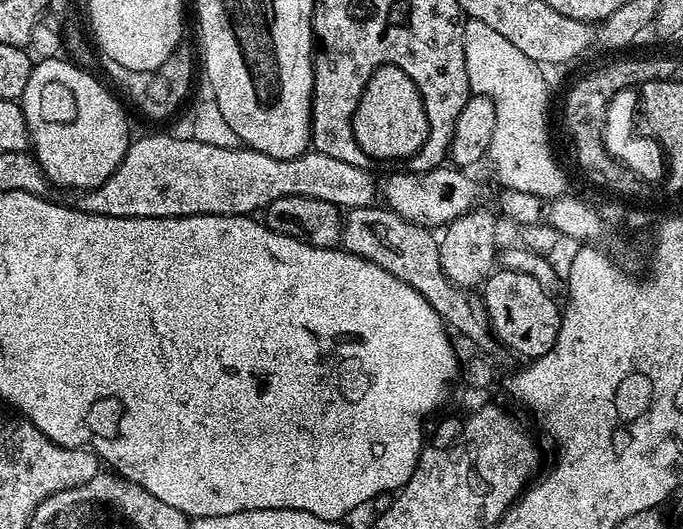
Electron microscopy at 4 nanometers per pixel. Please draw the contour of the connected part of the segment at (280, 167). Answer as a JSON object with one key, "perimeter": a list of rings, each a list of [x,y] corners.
{"perimeter":[[[144,136],[141,140],[133,139],[129,143],[126,154],[118,166],[118,170],[114,170],[114,174],[110,174],[110,178],[106,178],[106,182],[102,182],[102,186],[81,191],[77,195],[80,197],[74,200],[74,204],[81,212],[89,212],[90,214],[98,214],[99,216],[113,216],[114,218],[122,218],[123,216],[137,216],[138,218],[166,218],[167,216],[247,216],[249,214],[259,213],[261,210],[267,208],[270,202],[274,202],[274,198],[286,198],[287,196],[318,198],[324,202],[335,204],[341,210],[370,208],[378,200],[378,180],[375,180],[368,171],[369,169],[367,167],[359,168],[358,166],[350,166],[350,162],[341,162],[338,158],[330,158],[330,154],[322,154],[315,150],[303,152],[301,156],[295,156],[294,158],[275,160],[258,150],[243,146],[238,148],[206,146],[206,142],[198,142],[191,138],[179,140],[176,136]]]}

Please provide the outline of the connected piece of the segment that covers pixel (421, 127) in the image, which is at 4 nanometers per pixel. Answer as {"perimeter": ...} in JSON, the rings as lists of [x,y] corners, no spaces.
{"perimeter":[[[383,64],[370,78],[358,110],[350,125],[350,134],[370,160],[407,160],[421,149],[429,136],[429,119],[420,88],[405,71]]]}

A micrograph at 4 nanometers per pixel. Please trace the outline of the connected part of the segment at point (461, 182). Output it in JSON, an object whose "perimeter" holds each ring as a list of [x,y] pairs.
{"perimeter":[[[456,166],[431,168],[429,172],[401,170],[382,180],[382,200],[402,218],[429,230],[440,230],[477,207],[480,188],[468,175]]]}

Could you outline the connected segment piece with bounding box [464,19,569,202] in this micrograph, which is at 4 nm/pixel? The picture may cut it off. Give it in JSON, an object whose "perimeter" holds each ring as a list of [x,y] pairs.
{"perimeter":[[[465,19],[464,49],[466,78],[475,95],[486,96],[496,107],[494,138],[488,147],[489,159],[505,189],[534,194],[551,202],[569,191],[568,180],[552,153],[548,137],[548,84],[541,65],[526,58],[514,42],[502,38],[486,22]]]}

